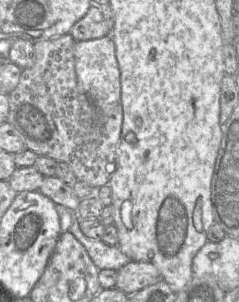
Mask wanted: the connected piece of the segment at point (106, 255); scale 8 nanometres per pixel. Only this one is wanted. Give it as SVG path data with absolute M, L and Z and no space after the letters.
M73 216L69 232L85 247L91 260L99 270L118 270L130 262L130 259L122 253L117 245L107 245L100 239L85 236L79 227L79 220L76 216Z

